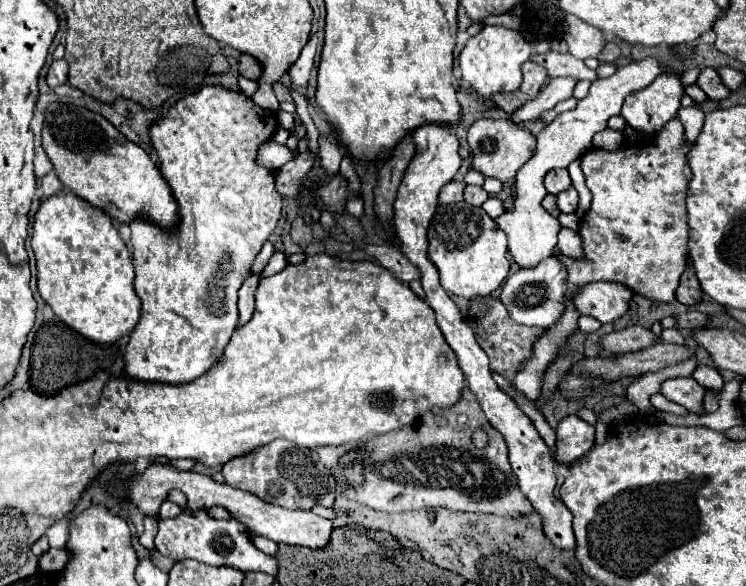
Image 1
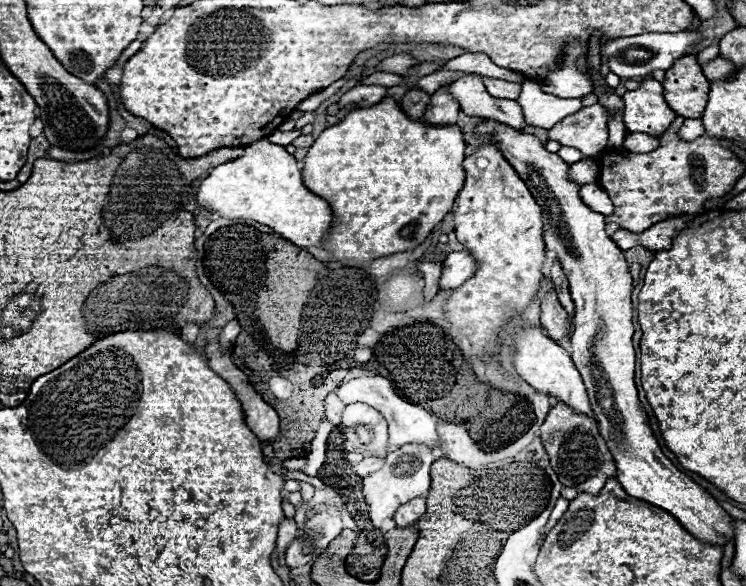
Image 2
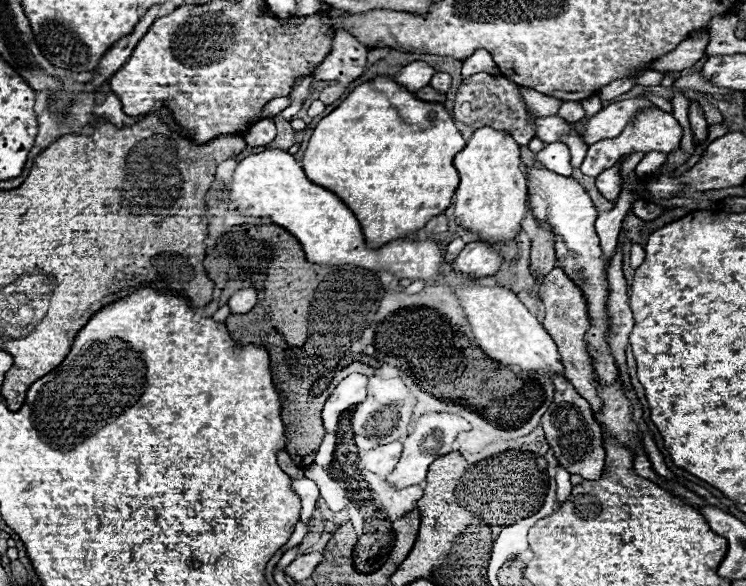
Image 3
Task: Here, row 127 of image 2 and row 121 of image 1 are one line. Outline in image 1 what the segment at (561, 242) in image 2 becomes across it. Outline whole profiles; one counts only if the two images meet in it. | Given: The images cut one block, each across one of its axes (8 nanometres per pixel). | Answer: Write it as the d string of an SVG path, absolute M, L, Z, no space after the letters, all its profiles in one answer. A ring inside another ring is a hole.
M482 118L474 122L472 128L468 130L468 144L472 152L472 170L480 172L486 178L498 178L500 182L510 182L514 180L522 164L526 164L534 154L536 138L528 130L516 126L506 118L500 118L500 120Z

